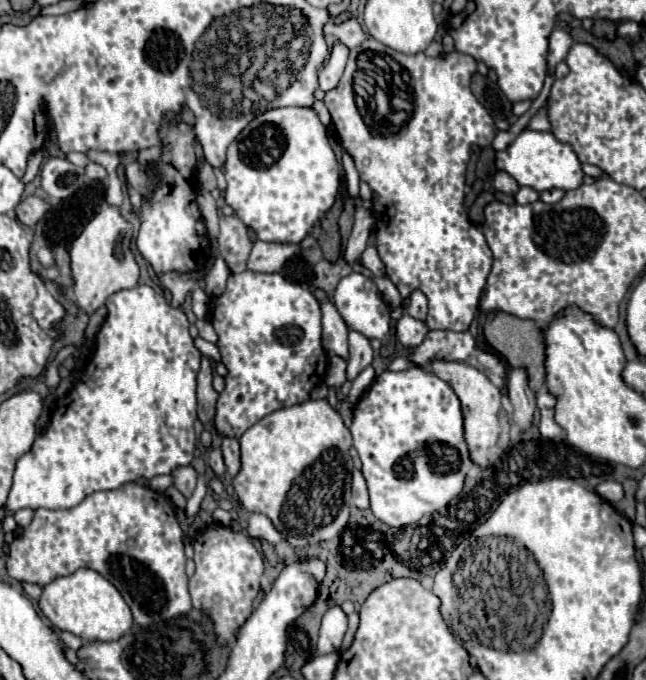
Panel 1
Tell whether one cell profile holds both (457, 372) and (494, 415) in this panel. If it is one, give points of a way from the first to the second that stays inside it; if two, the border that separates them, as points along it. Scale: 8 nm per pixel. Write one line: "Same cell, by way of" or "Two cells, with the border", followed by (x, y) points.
Same cell, by way of (472, 397)

